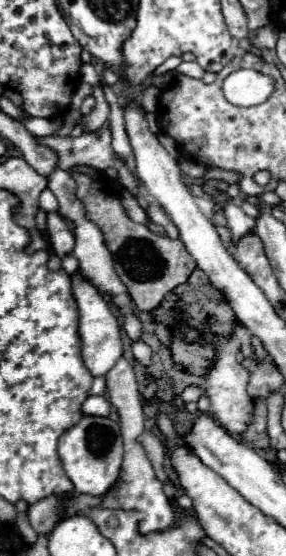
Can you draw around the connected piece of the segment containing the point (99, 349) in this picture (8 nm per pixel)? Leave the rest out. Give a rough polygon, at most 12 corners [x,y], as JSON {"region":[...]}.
{"region":[[75,275],[85,367],[107,371],[123,355],[117,319]]}

